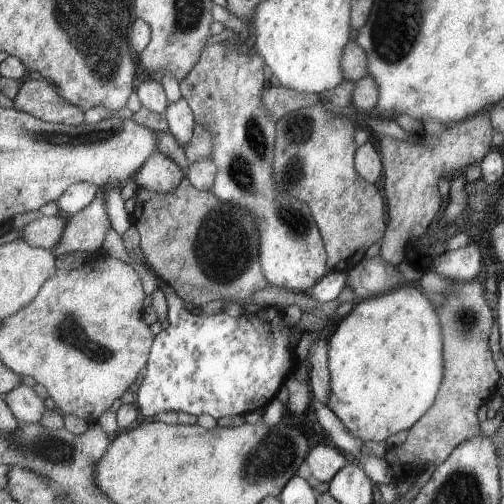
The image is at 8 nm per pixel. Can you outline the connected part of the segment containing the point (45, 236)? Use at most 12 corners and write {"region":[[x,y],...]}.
{"region":[[70,216],[38,218],[22,230],[32,246],[61,245]]}

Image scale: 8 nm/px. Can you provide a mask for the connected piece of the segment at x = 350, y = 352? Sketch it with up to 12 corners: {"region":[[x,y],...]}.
{"region":[[356,299],[327,404],[362,442],[410,430],[446,374],[432,302]]}

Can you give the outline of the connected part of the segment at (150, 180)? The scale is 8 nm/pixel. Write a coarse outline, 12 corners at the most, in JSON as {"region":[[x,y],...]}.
{"region":[[156,152],[136,173],[135,187],[173,193],[186,174]]}

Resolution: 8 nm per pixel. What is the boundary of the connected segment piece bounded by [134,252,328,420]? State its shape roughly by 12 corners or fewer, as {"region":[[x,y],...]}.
{"region":[[168,301],[134,404],[245,416],[292,372],[293,334],[268,308],[191,314]]}

